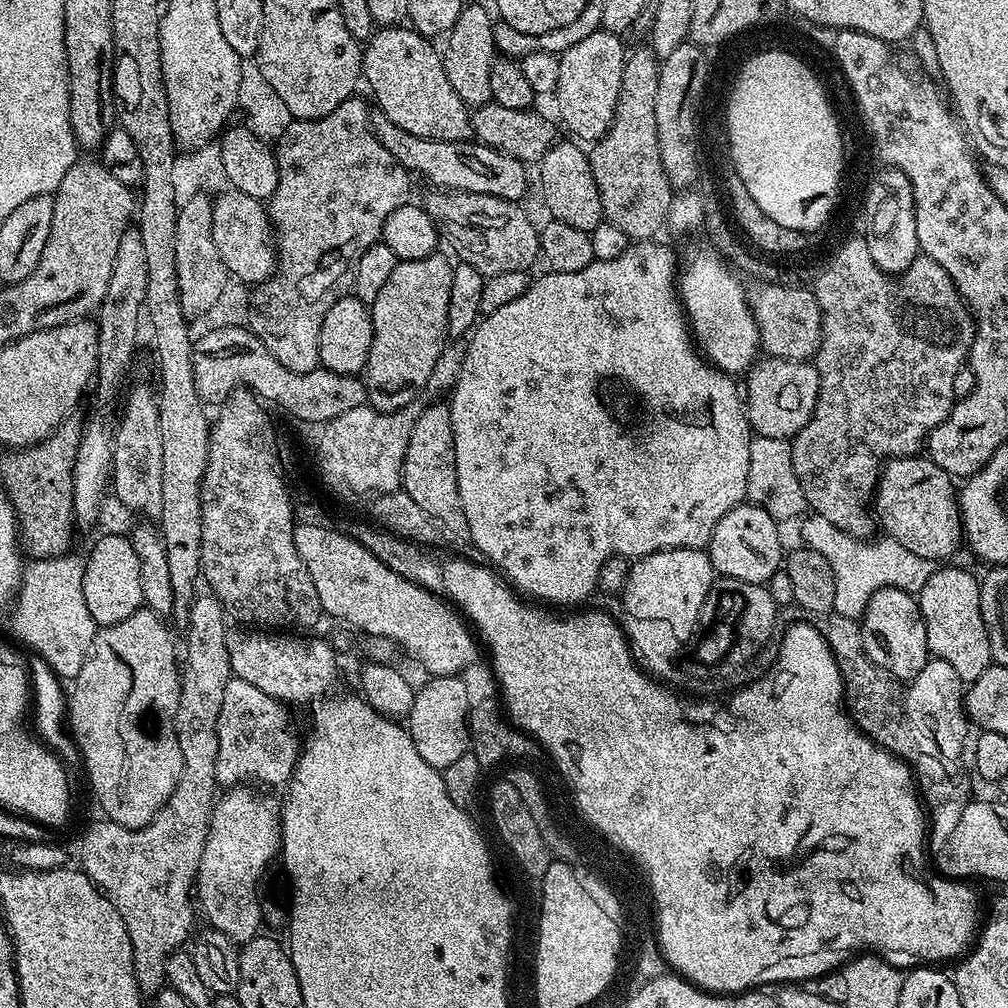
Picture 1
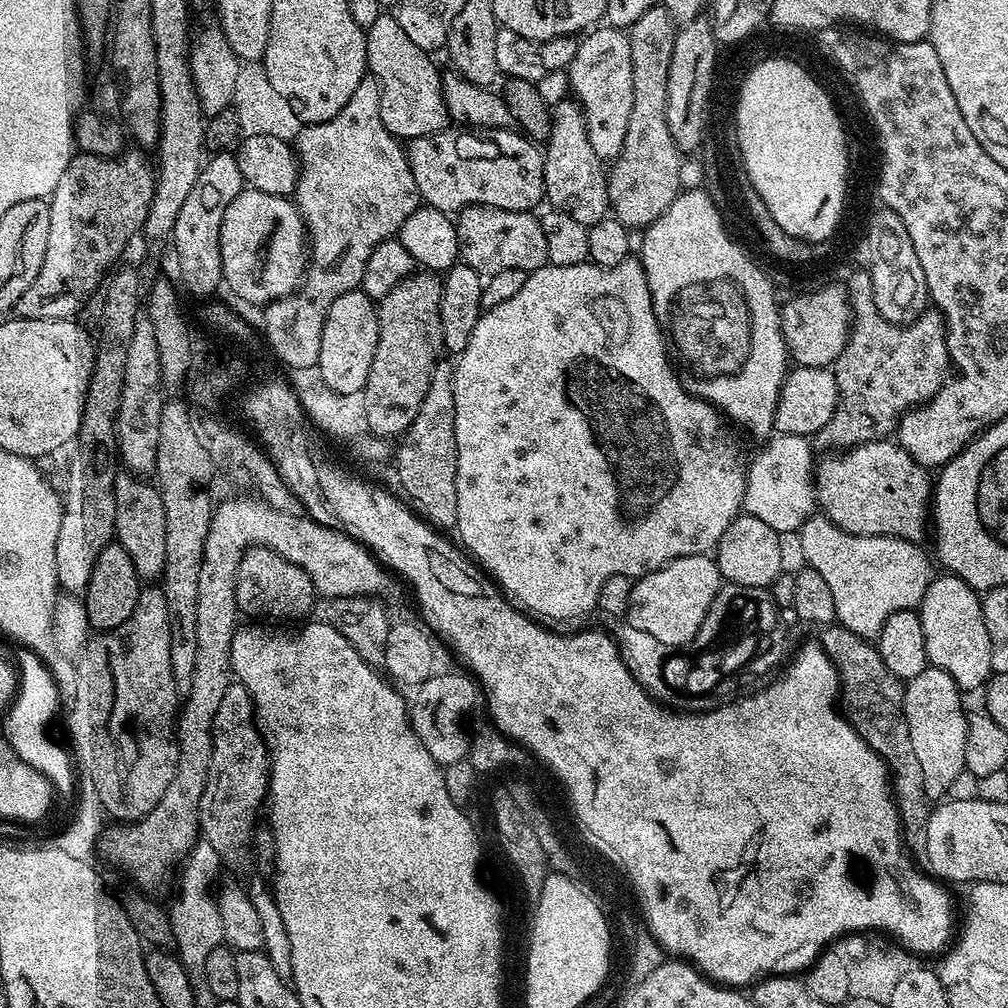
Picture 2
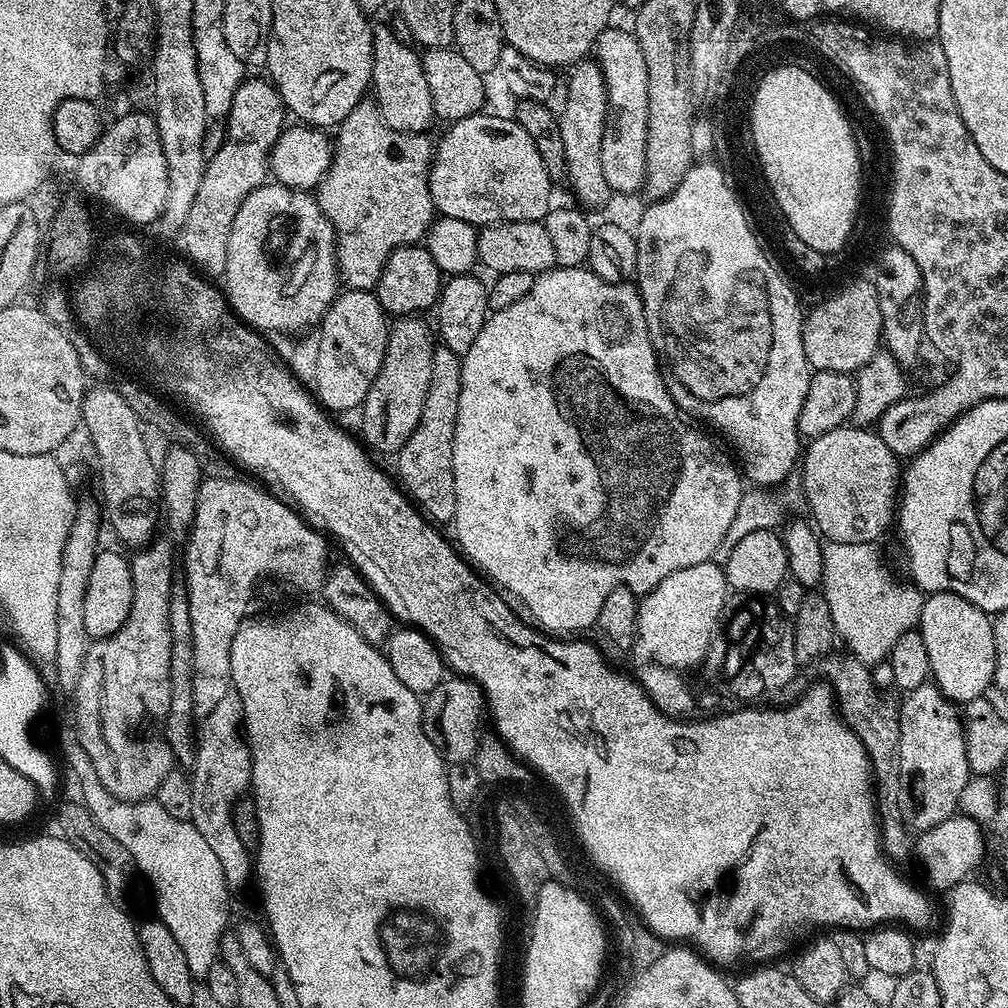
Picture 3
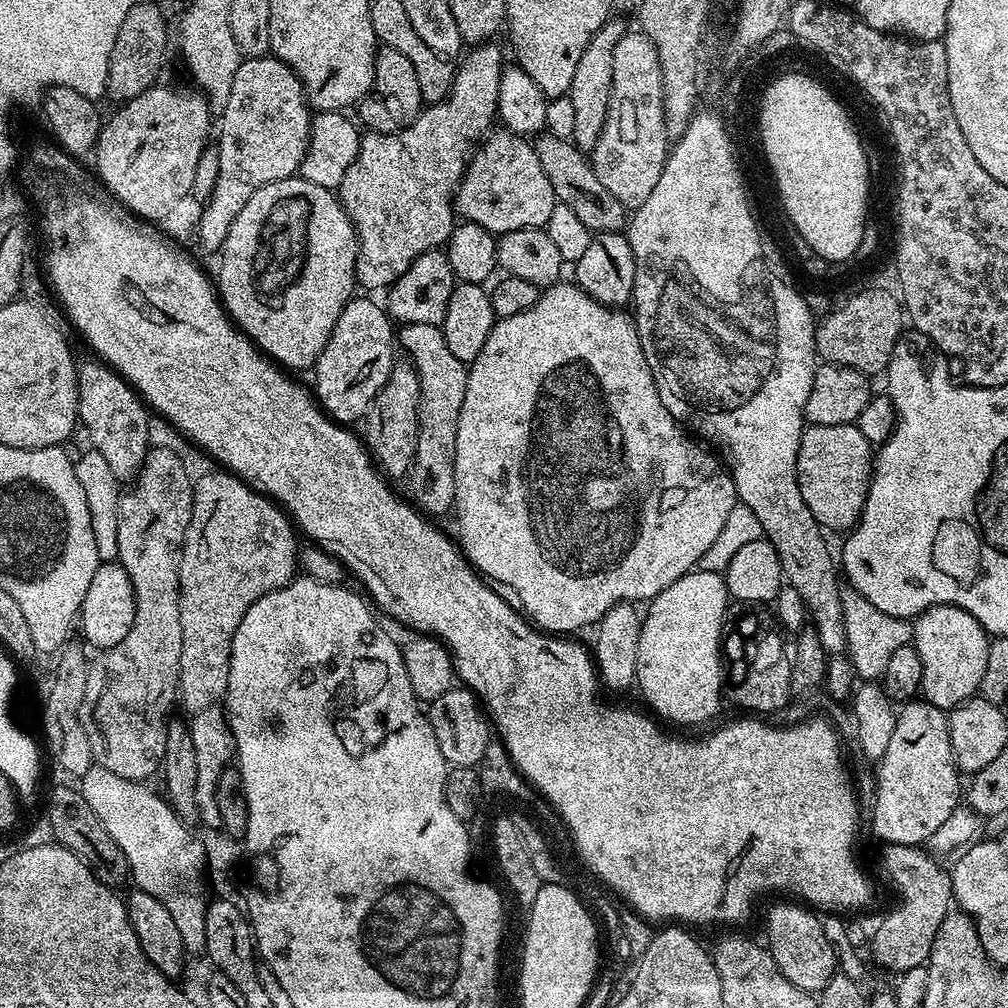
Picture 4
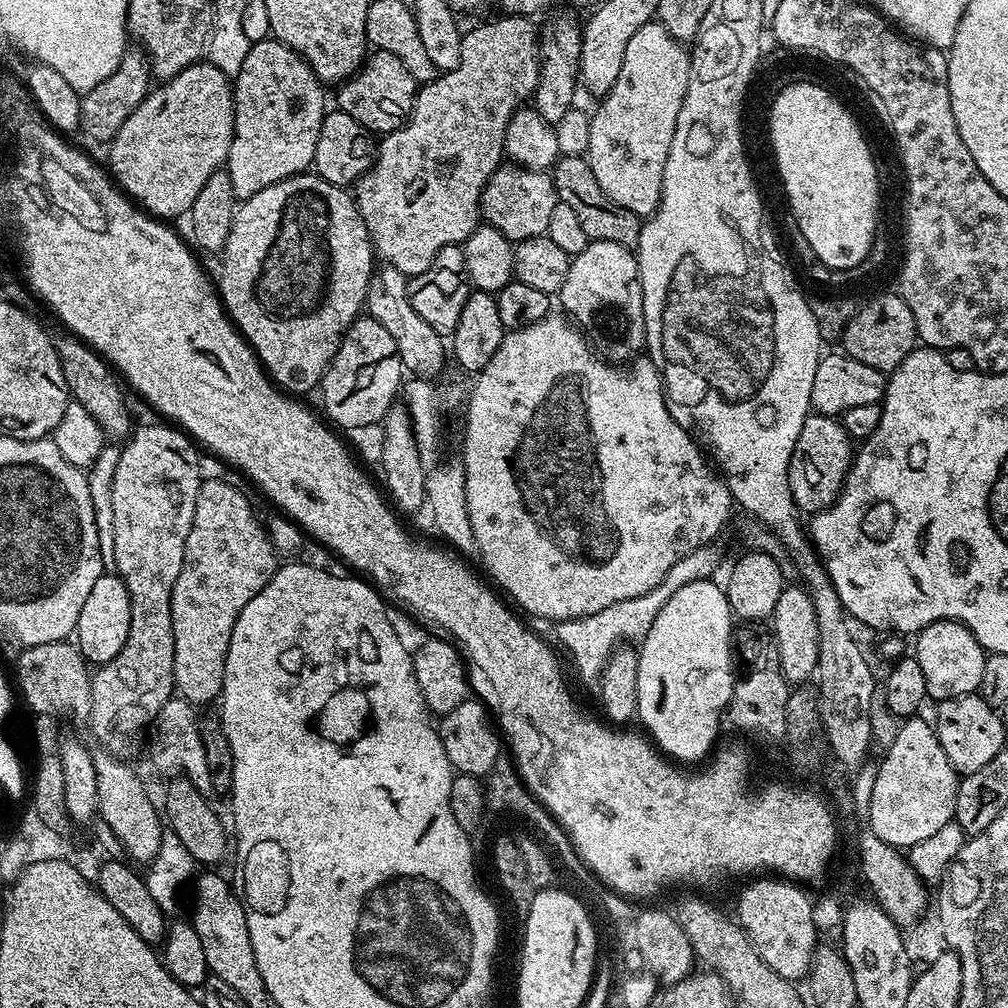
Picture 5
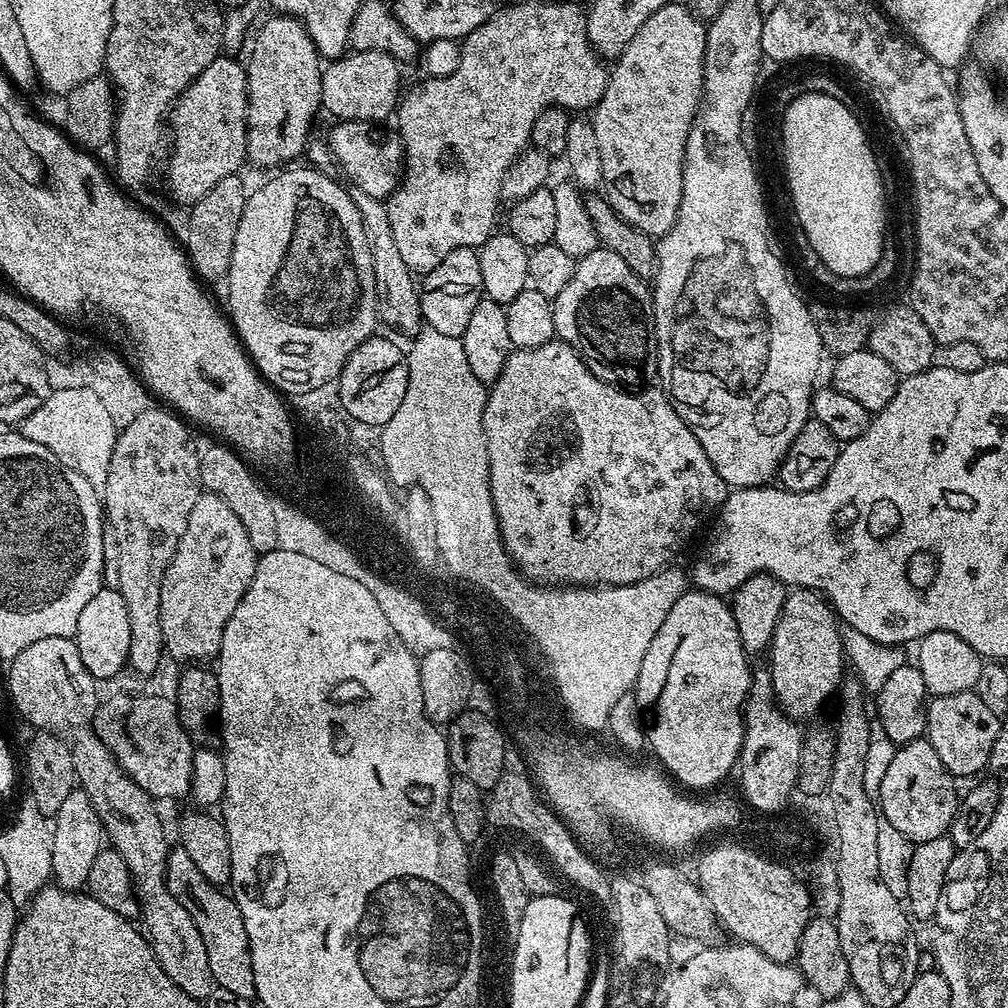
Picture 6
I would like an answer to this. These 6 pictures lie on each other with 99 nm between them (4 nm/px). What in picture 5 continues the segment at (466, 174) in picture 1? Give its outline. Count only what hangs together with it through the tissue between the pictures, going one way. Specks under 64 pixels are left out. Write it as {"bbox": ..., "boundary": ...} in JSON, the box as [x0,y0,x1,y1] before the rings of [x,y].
{"bbox":[480,162,558,241],"boundary":[[[511,162],[496,169],[486,182],[480,199],[480,215],[510,241],[543,236],[550,226],[550,214],[558,203],[556,187],[547,171],[522,168]]]}

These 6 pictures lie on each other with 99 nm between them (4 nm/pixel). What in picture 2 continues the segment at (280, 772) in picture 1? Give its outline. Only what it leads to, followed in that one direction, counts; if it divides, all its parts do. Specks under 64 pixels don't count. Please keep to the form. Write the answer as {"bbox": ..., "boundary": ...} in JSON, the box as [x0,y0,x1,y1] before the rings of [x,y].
{"bbox":[198,682,270,864],"boundary":[[[238,682],[229,684],[218,714],[212,723],[212,757],[206,790],[198,802],[200,836],[225,861],[240,864],[244,851],[249,851],[256,811],[261,811],[268,795],[270,757],[268,745],[254,723],[254,709],[250,694]]]}

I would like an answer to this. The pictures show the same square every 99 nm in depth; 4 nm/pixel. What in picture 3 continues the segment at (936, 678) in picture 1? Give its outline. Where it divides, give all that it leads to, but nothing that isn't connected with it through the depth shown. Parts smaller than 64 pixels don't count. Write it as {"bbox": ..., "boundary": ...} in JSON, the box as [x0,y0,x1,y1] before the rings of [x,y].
{"bbox":[896,682,970,833],"boundary":[[[929,682],[907,693],[899,705],[900,737],[896,759],[900,770],[900,811],[909,829],[924,833],[957,815],[958,794],[970,775],[966,762],[964,722],[957,705]]]}

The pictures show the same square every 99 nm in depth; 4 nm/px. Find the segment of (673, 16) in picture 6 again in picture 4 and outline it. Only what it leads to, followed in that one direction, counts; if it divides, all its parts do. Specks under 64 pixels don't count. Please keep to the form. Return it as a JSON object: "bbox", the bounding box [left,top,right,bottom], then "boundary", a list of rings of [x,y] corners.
{"bbox":[590,30,670,210],"boundary":[[[628,30],[614,46],[614,78],[610,90],[610,102],[606,122],[602,126],[602,134],[592,147],[590,159],[594,174],[598,174],[598,182],[624,204],[625,209],[635,210],[650,198],[654,186],[658,186],[658,178],[662,174],[664,164],[668,160],[670,137],[664,125],[664,91],[662,90],[662,70],[658,62],[658,50],[650,42],[650,38],[639,30]]]}

